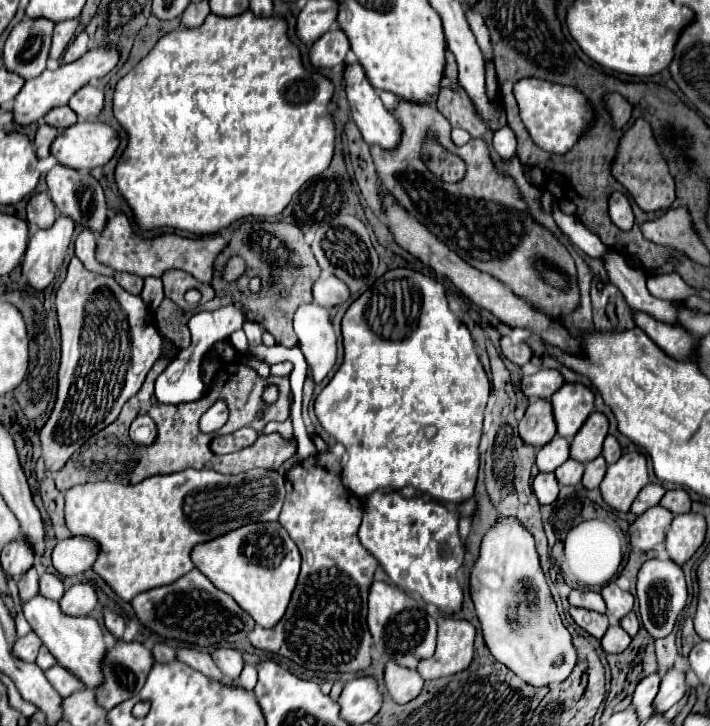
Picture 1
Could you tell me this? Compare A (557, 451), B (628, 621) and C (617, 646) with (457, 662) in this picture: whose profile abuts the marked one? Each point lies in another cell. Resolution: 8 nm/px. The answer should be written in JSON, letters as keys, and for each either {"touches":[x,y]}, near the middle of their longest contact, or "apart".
{"A":"apart","B":"apart","C":"apart"}

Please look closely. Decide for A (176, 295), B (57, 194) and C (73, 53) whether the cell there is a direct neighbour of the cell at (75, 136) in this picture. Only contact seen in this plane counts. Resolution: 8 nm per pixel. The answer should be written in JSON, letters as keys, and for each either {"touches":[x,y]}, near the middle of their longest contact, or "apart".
{"A":"apart","B":{"touches":[73,168]},"C":"apart"}

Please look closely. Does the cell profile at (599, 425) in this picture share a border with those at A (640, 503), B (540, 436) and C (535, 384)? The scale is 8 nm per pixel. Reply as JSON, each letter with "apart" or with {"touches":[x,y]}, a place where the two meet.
{"A":"apart","B":"apart","C":"apart"}

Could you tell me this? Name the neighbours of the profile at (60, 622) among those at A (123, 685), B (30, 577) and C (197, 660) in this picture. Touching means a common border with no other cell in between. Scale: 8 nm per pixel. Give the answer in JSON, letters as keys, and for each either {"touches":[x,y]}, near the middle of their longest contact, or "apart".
{"A":{"touches":[100,670]},"B":{"touches":[30,598]},"C":"apart"}

